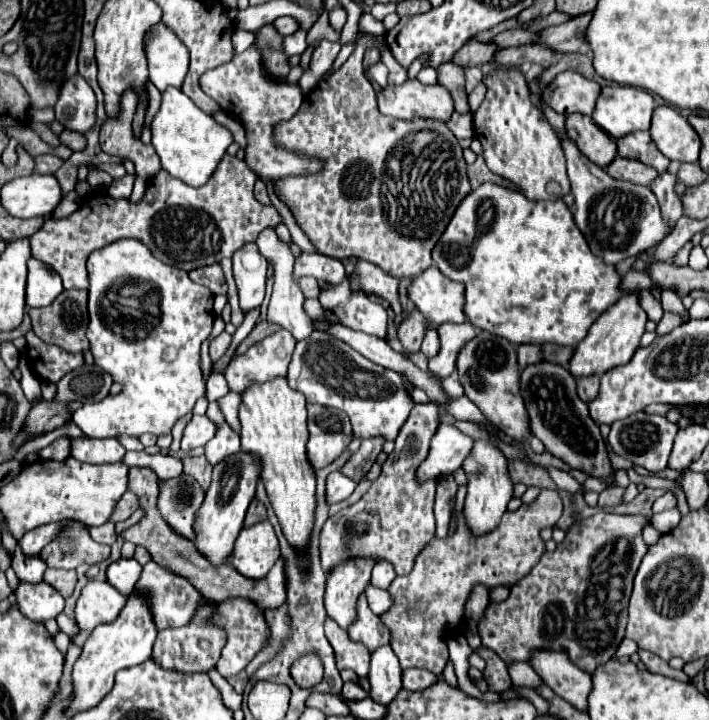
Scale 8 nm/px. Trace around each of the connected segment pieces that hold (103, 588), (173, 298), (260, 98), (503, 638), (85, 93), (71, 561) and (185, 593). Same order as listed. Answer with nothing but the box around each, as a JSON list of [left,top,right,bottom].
[[75,580,127,648],[73,238,213,438],[201,44,321,180],[479,512,649,672],[55,74,97,134],[41,524,111,568],[135,560,205,630]]

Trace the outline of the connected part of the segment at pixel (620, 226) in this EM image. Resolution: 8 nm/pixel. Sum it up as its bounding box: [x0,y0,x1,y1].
[563,140,669,266]

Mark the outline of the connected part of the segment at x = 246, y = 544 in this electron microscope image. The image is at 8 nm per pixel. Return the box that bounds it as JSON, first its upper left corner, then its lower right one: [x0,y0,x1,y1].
[231,520,281,580]

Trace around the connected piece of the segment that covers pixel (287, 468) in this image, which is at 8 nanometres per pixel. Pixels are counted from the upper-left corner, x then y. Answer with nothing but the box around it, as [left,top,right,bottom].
[239,376,315,548]

